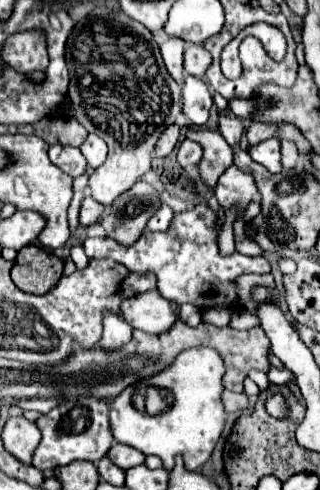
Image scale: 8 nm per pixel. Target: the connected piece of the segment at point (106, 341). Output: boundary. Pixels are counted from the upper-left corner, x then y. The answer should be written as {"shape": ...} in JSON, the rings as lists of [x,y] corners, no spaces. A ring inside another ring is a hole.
{"shape":[[[106,314],[104,334],[102,334],[98,346],[104,348],[104,350],[118,350],[132,340],[132,330],[134,328],[130,328],[128,322],[124,322],[120,318],[114,318],[114,314]]]}

